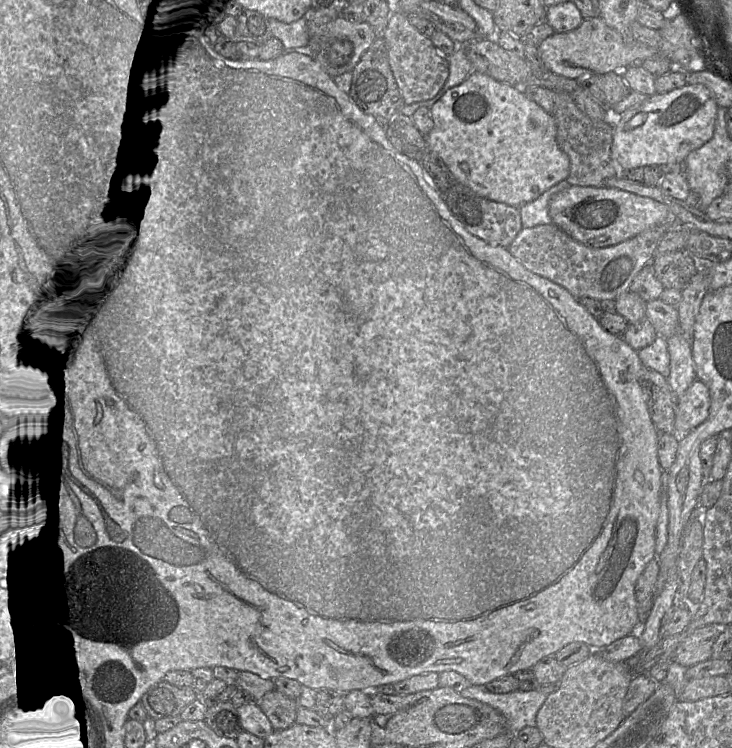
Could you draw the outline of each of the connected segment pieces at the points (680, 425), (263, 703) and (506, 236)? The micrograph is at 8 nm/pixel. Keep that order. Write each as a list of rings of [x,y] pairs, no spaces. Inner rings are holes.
[[[695,379],[685,393],[677,397],[674,433],[679,439],[686,437],[709,416],[710,393],[708,387]]]
[[[276,689],[255,702],[271,723],[272,728],[283,730],[295,723],[298,704]]]
[[[452,180],[450,187],[443,193],[443,198],[463,227],[489,244],[508,248],[523,229],[519,208],[486,199],[458,181]]]

